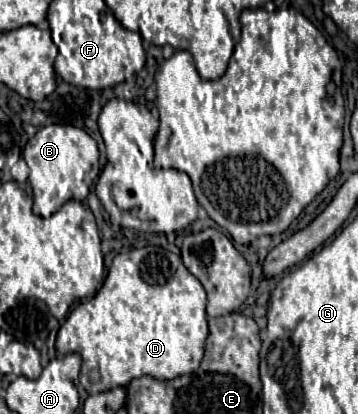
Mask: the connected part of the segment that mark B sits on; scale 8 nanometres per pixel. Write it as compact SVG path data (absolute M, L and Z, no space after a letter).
M51 124L41 128L25 146L23 160L29 166L29 184L33 188L33 212L49 218L67 200L85 200L90 187L99 175L97 142L83 130L71 124Z

